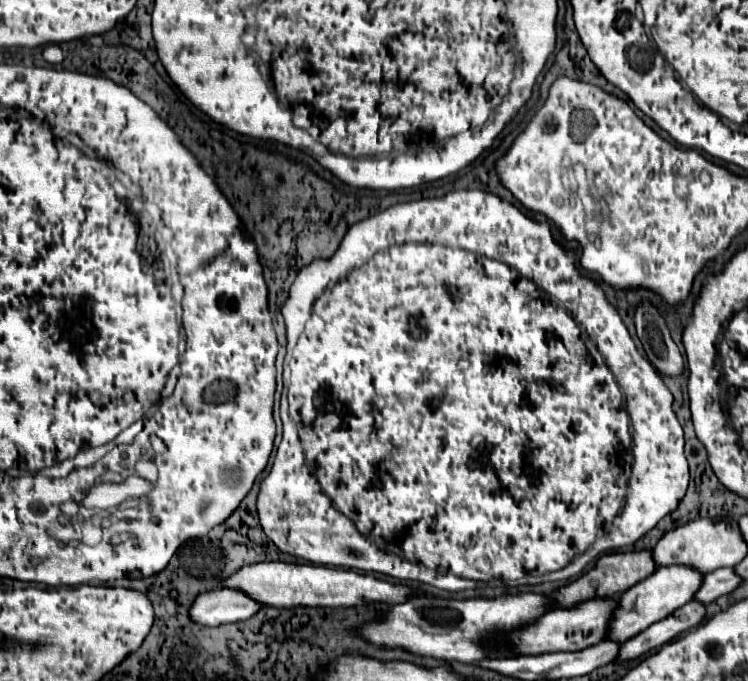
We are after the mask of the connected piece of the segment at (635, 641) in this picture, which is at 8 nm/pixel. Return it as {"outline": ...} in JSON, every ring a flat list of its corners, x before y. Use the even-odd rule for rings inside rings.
{"outline":[[691,600,689,604,681,606,671,616,667,616,665,620,649,626,647,630,643,630,641,634,637,634,629,642,625,642,619,648,617,662,631,662,635,658,647,654,649,650,655,650,655,648,671,642,679,634,695,628,703,618,705,618,705,606,699,604,697,600]]}

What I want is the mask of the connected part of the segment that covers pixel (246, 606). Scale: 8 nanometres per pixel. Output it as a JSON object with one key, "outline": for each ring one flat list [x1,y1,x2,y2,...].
{"outline":[[213,590,195,598,189,618,201,626,221,626,247,620,257,610,261,610,261,606,245,598,245,594,237,594,237,590]]}

